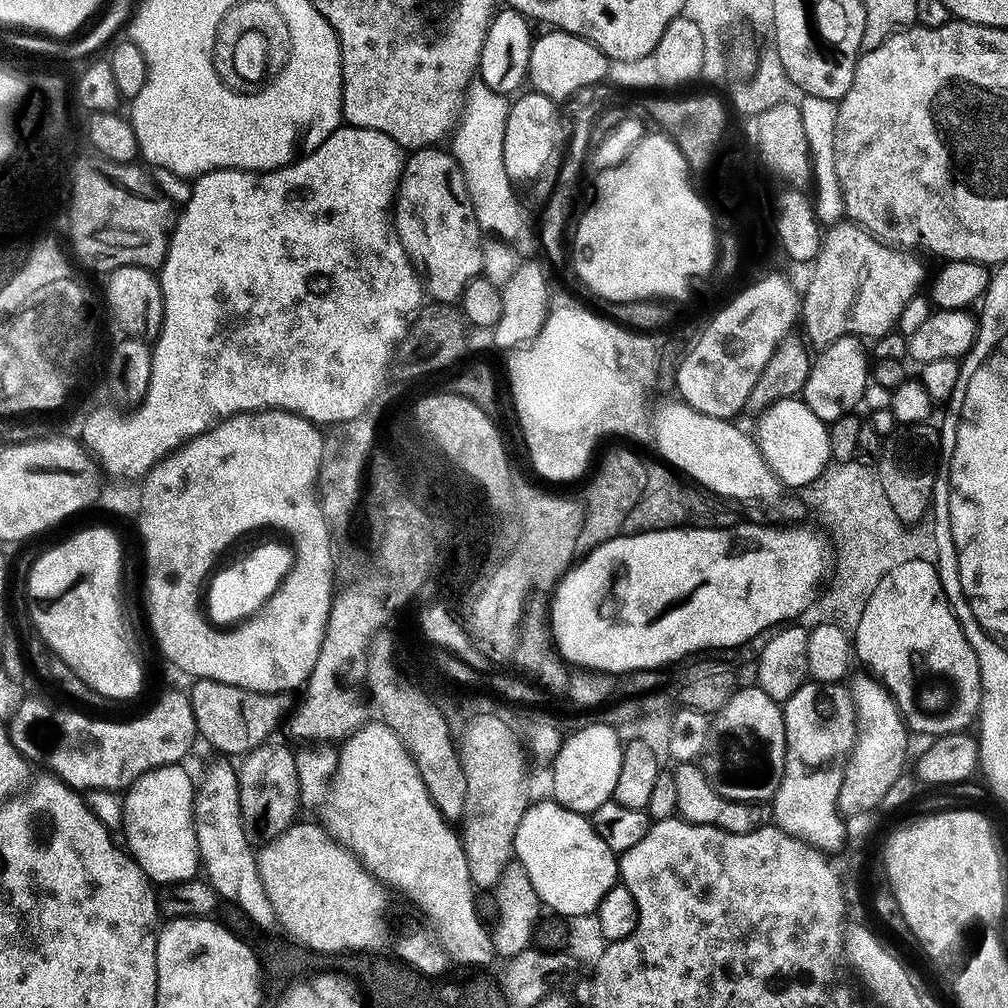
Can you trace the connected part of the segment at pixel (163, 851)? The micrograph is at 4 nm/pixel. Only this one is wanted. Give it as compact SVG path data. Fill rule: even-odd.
M167 764L143 772L123 797L122 833L128 839L127 851L157 885L191 880L201 867L192 815L193 799L194 780L180 764Z

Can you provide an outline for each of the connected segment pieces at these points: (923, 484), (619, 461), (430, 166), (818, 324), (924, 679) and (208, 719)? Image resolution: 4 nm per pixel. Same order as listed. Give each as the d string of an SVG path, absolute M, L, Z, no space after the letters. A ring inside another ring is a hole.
M931 423L905 424L895 429L897 432L892 437L887 437L886 444L892 449L885 451L878 460L878 475L882 482L882 487L886 492L887 501L894 506L894 511L898 514L903 524L915 526L929 515L932 506L932 491L936 485L936 469L938 467L938 456L934 451L940 447L939 431Z
M612 448L602 456L599 457L600 472L604 477L588 492L584 521L578 531L575 551L580 554L591 552L602 546L602 542L610 542L624 532L627 516L636 510L638 498L642 498L648 485L648 464L640 461L638 453L628 448Z
M440 146L417 148L405 159L402 194L397 195L394 215L396 232L400 235L402 246L408 251L423 291L427 295L429 292L433 301L455 305L467 292L469 284L483 273L486 253L466 178L451 151L444 149L443 152L442 149Z
M841 220L833 225L823 237L820 253L811 269L810 284L802 294L800 320L802 328L804 324L807 343L819 352L838 338L858 336L875 340L893 331L906 304L921 291L924 280L924 266L920 259L912 256L915 255L904 255L899 249L882 243L852 221Z
M933 561L905 562L878 582L854 627L854 656L892 695L901 718L913 733L937 738L973 727L982 702L978 658L941 586L939 569Z
M202 678L195 679L192 684L188 693L191 709L194 710L197 733L202 740L208 740L216 749L222 751L220 753L228 756L244 756L263 745L294 706L291 693L250 691L230 683Z

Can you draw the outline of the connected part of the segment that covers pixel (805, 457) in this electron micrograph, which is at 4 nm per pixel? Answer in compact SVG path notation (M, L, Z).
M793 398L774 402L769 408L759 413L754 431L754 439L760 448L764 461L774 470L781 485L788 484L793 490L799 490L807 484L813 484L832 459L832 440L828 437L829 425L806 406L803 399Z

